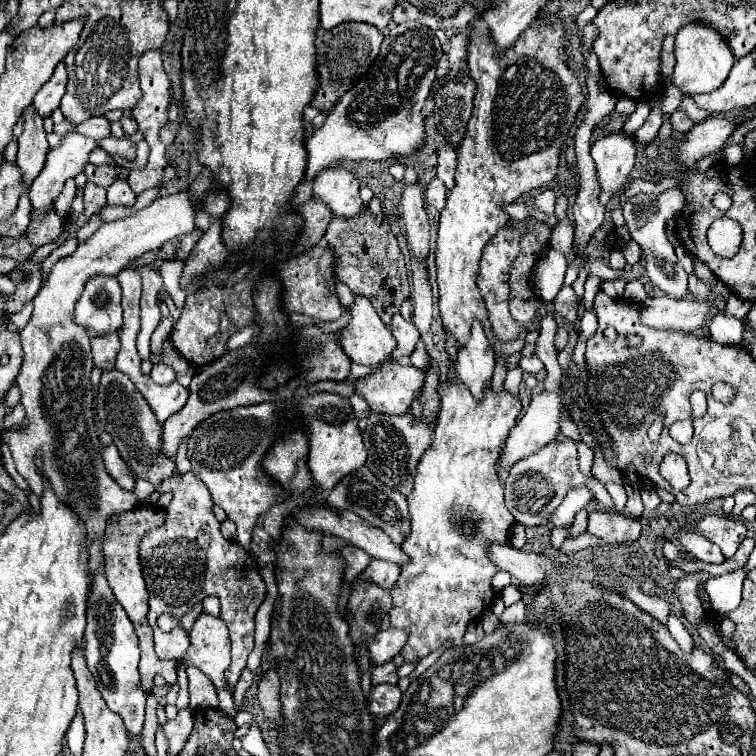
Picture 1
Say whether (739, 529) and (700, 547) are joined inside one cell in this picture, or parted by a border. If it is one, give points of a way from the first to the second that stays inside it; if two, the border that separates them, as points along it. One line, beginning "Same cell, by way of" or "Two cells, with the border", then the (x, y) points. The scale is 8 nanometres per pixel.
Two cells, with the border (686, 529), (701, 534), (714, 542), (714, 544), (719, 545), (725, 559)

